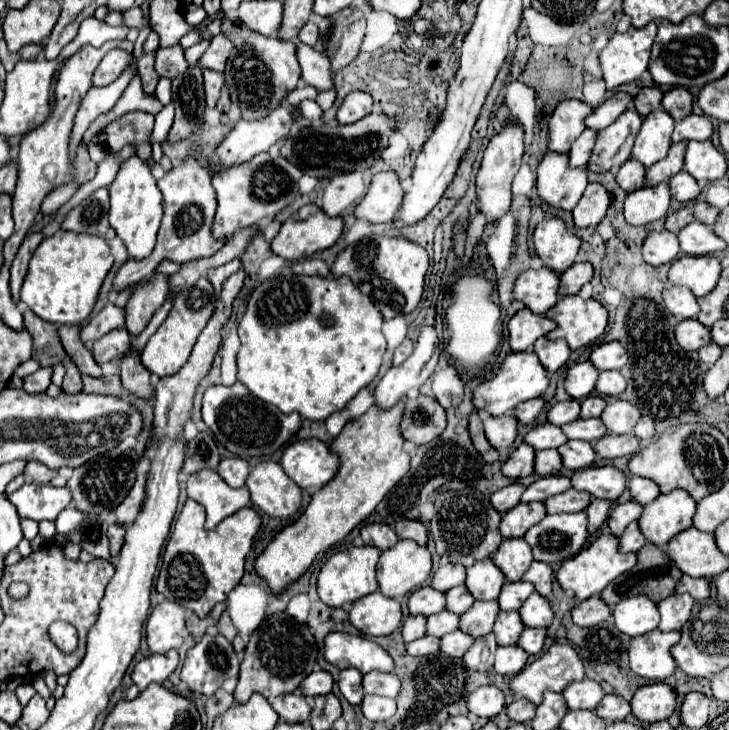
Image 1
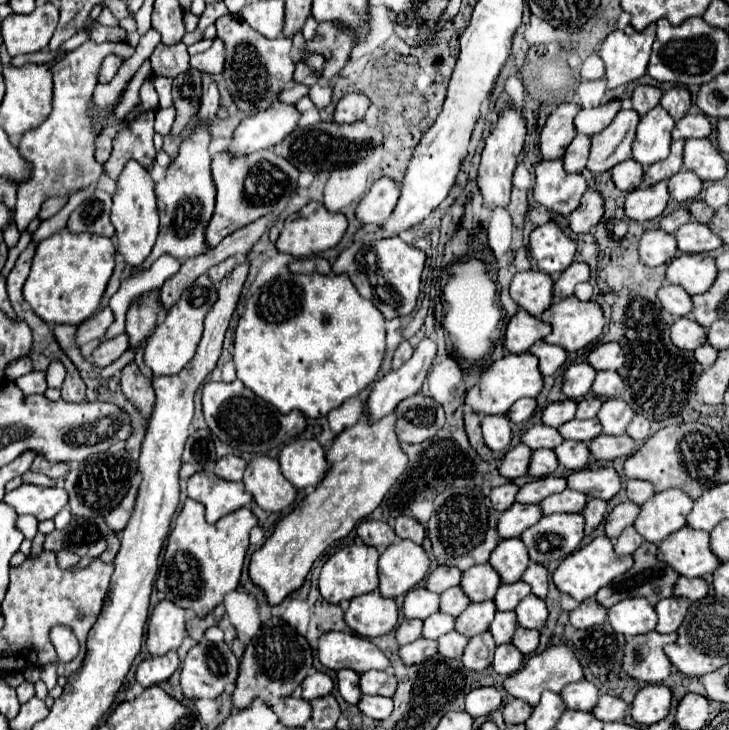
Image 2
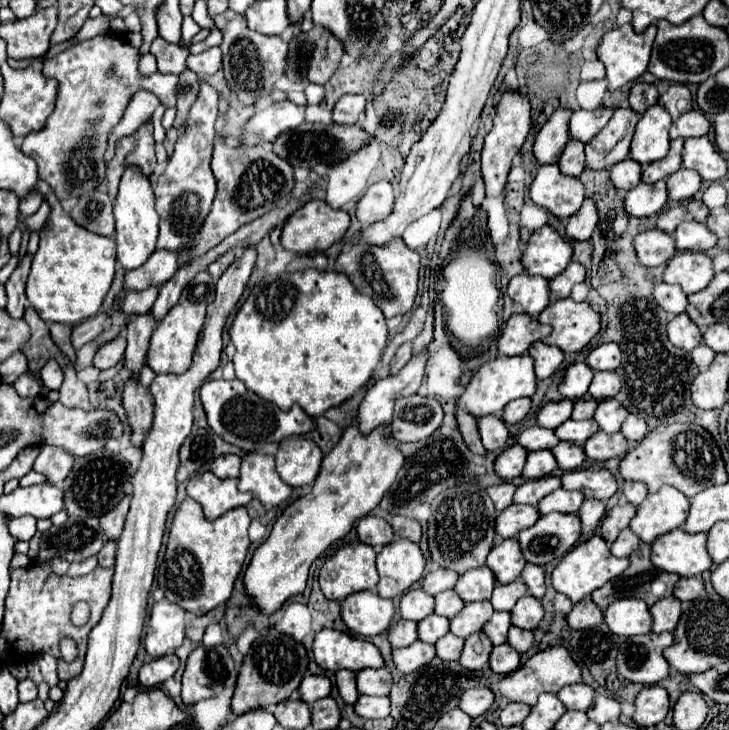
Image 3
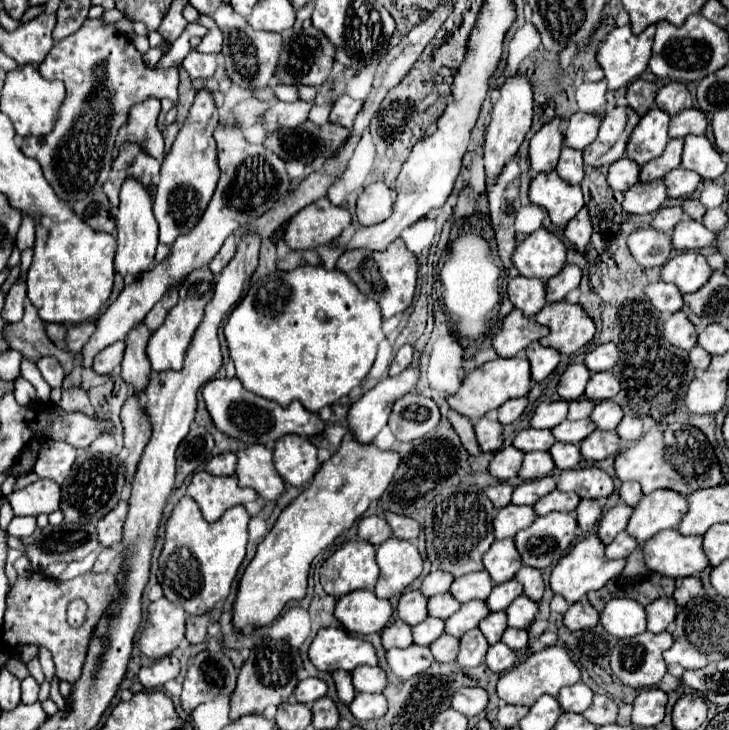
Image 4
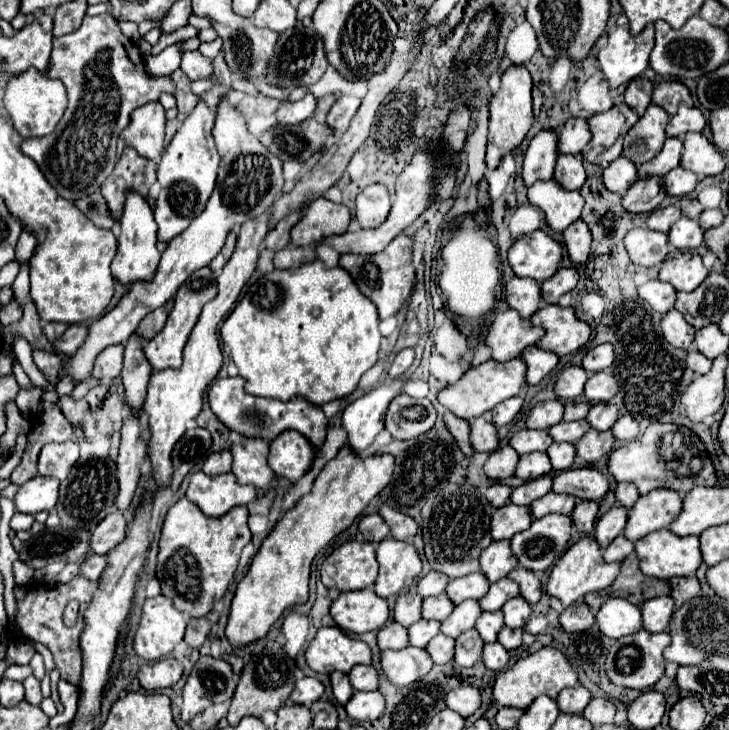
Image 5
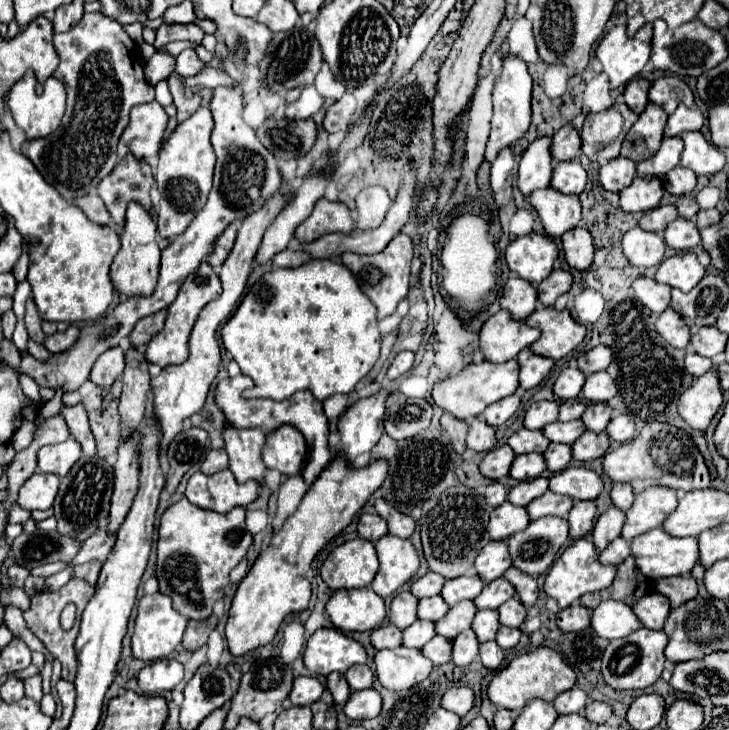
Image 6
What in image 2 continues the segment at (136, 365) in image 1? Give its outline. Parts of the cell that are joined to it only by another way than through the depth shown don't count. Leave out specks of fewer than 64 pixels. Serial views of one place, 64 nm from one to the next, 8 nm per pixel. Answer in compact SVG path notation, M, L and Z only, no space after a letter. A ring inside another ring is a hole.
M130 362L122 372L124 374L122 374L122 380L120 382L122 382L124 396L148 420L152 416L152 408L154 408L154 392L152 392L150 380L142 376L142 372L138 370L138 366L134 362Z

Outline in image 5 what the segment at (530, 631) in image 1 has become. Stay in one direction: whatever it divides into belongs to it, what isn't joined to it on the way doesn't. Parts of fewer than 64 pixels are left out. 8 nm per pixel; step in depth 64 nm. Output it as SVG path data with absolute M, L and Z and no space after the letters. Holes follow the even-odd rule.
M502 628L498 634L498 642L506 648L506 650L516 650L522 644L522 630L512 630L512 628Z

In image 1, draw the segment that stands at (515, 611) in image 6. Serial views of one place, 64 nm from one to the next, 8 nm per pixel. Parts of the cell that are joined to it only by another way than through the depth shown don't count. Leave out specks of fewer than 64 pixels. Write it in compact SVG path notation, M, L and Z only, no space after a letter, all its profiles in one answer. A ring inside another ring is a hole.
M532 592L528 596L528 600L518 610L518 614L522 618L522 624L528 628L548 628L554 618L548 600L542 598L538 592Z

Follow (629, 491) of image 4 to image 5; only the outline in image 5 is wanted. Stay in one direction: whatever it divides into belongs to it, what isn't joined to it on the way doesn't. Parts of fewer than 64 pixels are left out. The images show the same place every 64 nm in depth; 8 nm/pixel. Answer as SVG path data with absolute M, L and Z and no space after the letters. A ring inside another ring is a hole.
M622 482L616 486L616 500L620 506L624 508L632 508L634 502L638 500L638 492L636 492L636 486L634 484L628 484L628 482Z

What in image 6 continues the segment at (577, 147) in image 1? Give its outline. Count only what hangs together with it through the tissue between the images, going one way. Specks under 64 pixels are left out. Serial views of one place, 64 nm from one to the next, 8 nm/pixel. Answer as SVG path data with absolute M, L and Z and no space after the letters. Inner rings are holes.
M578 160L560 162L554 166L550 186L562 194L582 194L586 186L586 172Z

